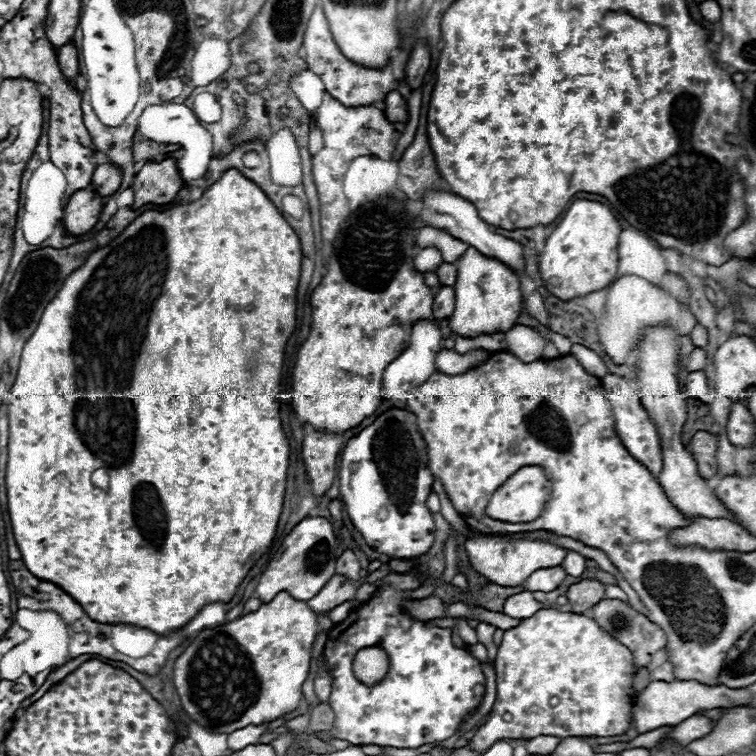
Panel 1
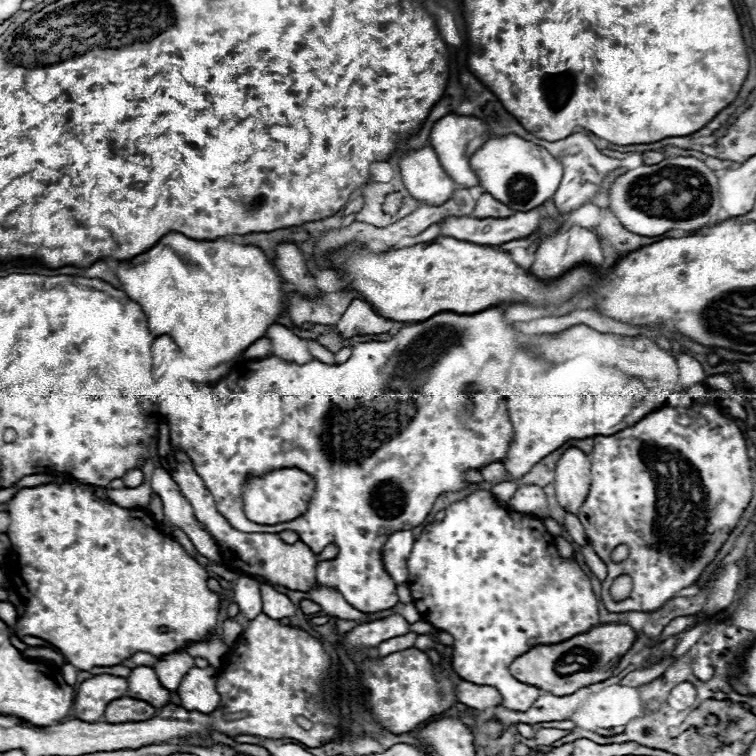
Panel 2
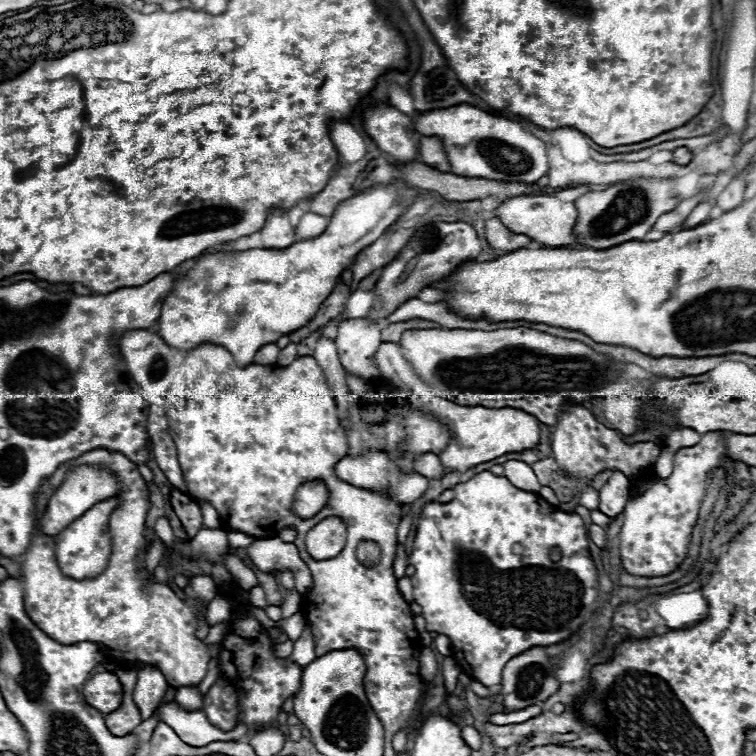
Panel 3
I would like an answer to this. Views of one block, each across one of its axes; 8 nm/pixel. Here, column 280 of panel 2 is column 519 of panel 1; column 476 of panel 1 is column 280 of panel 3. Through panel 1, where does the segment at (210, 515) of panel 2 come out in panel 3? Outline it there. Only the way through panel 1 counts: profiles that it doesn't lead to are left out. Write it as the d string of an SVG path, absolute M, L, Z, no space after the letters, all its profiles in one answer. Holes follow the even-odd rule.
M264 538L254 540L246 548L246 556L250 562L262 572L284 572L290 570L298 584L298 594L306 594L312 588L312 574L306 562L300 558L296 546L292 542L284 542L280 538Z

